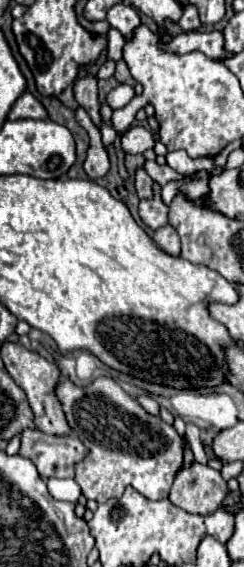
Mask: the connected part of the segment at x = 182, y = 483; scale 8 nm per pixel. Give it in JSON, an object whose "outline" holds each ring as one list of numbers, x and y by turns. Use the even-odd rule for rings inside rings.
{"outline":[[194,460,192,466,178,472,170,488,170,502,190,514,210,514,222,504,226,494,228,486,220,472]]}

